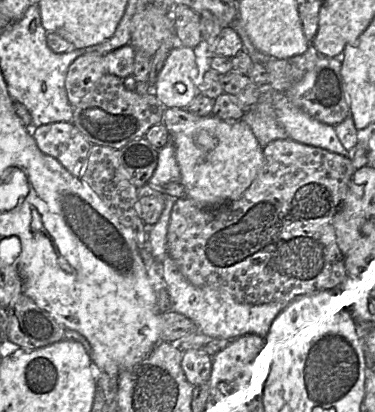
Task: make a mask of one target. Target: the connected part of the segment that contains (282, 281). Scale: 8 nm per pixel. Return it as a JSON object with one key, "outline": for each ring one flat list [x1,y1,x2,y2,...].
{"outline":[[290,138,272,141,263,148,263,153,264,163,261,169,251,185,239,199,217,207,202,206,188,197,177,199,173,206,168,226,168,255,172,258,178,270,192,285,224,292,234,301,250,309,262,309,278,303,290,303,306,295,339,293,349,280,345,259,337,242,334,217,342,207,349,182,355,173,351,159,328,150,299,143]]}

